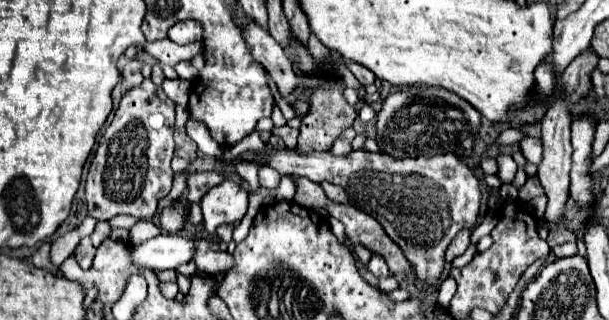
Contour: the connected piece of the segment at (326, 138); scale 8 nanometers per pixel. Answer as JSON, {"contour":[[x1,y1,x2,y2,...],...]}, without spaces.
{"contour":[[325,79,319,87,315,87,315,91,311,93,309,111,307,111,305,117,301,117,301,135,299,135,297,151,309,153,309,151,325,151,325,149,331,149,333,141,347,127,353,125,353,121,357,117,357,111,345,101,343,91,345,91,345,85,341,81,331,81,331,79]]}

